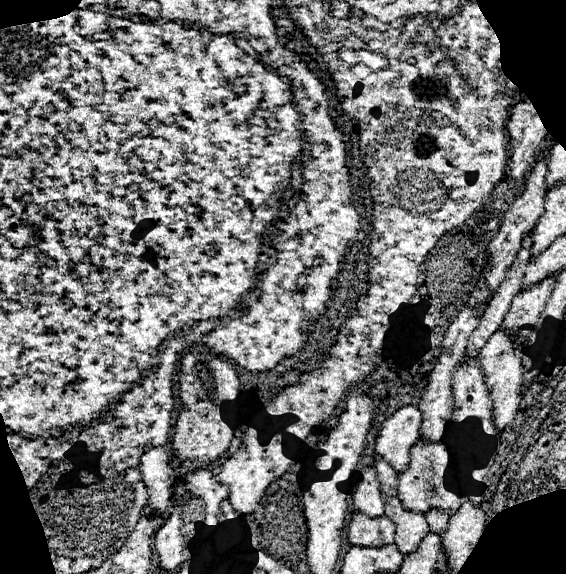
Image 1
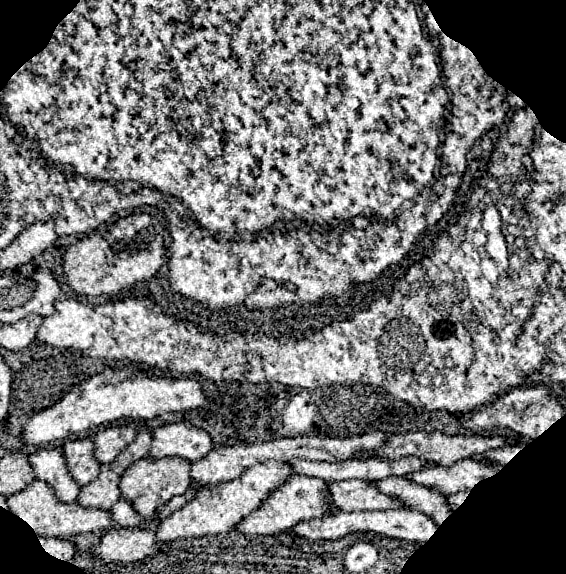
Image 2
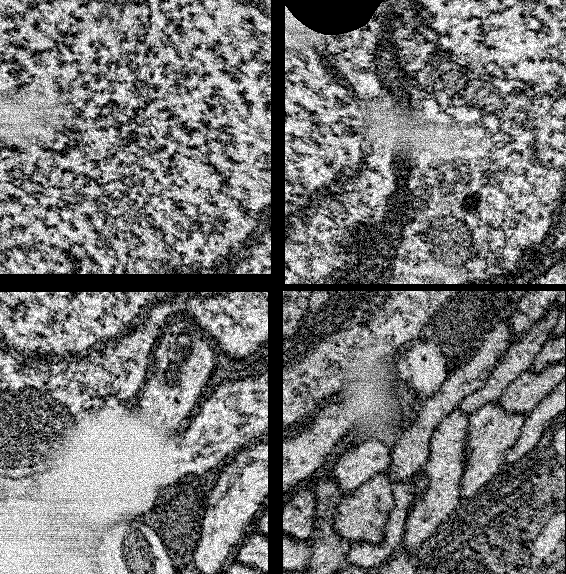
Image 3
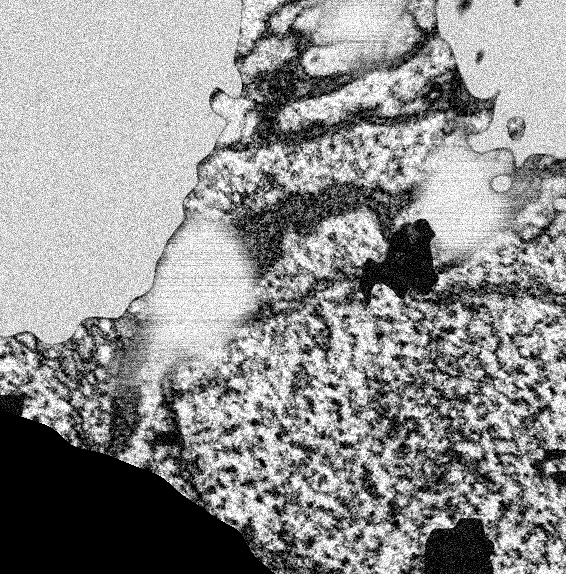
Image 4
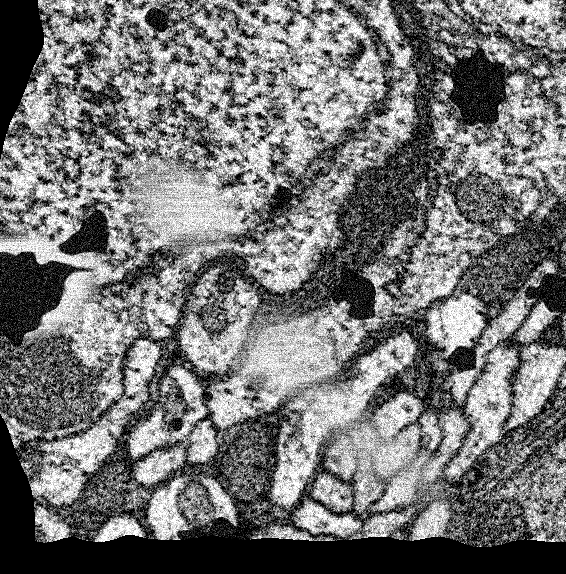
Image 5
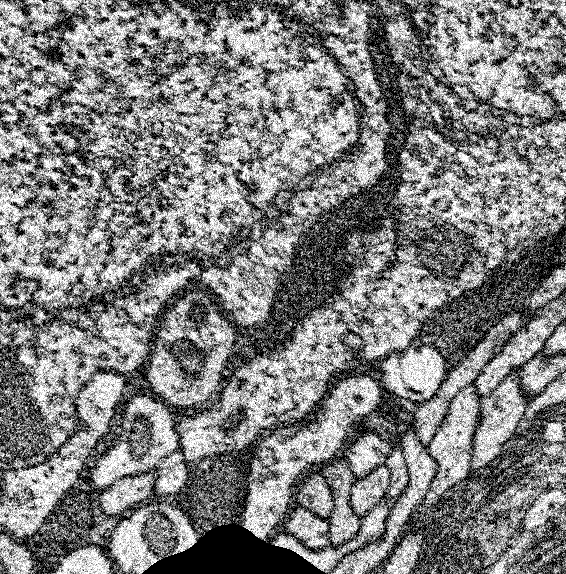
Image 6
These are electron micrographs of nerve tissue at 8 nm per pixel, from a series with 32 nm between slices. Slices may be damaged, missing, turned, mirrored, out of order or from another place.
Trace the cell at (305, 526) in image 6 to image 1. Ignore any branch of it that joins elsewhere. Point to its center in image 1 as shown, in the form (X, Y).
(377, 533)

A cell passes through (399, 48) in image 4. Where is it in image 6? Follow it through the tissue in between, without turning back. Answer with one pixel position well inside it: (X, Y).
(315, 496)

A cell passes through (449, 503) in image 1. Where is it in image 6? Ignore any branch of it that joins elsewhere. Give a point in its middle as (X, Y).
(365, 494)

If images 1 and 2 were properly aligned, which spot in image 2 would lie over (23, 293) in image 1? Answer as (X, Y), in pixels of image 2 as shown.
(125, 44)

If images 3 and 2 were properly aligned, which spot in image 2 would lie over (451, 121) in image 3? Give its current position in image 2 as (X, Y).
(481, 244)

